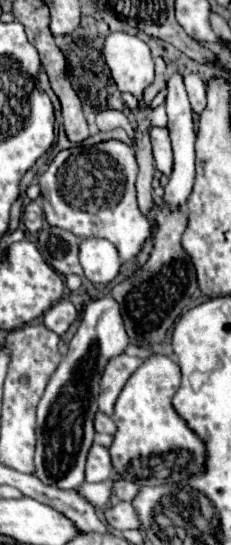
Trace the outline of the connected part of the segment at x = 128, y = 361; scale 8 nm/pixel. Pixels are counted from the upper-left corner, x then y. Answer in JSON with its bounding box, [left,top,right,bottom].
[98,354,142,416]

